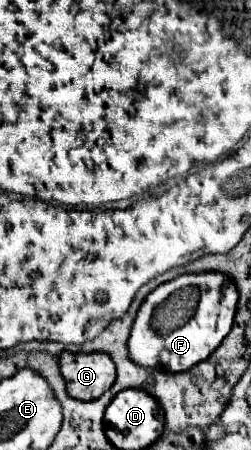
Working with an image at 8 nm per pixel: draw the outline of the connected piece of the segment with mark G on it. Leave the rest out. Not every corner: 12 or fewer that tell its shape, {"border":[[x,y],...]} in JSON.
{"border":[[104,353],[58,359],[72,399],[92,401],[116,381]]}

